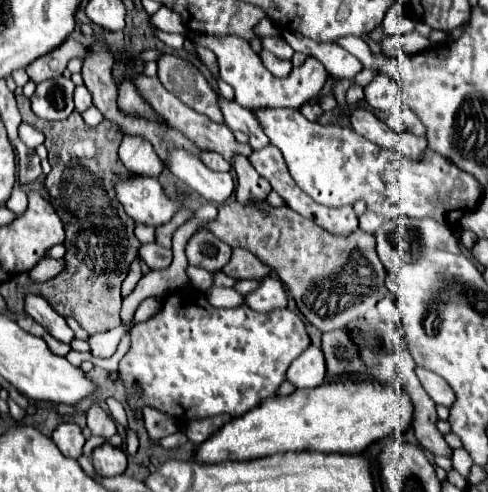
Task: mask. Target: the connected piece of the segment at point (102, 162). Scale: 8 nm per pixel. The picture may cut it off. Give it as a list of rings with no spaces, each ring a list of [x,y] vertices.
[[[16,96],[16,102],[20,114],[30,114],[26,122],[46,136],[44,146],[48,148],[48,160],[52,164],[52,172],[46,176],[46,190],[66,230],[66,270],[48,282],[20,288],[44,296],[58,314],[76,318],[88,334],[116,328],[122,322],[120,284],[140,246],[134,236],[134,220],[124,212],[112,188],[112,172],[128,174],[118,158],[118,146],[124,134],[110,120],[88,126],[76,112],[68,120],[46,122],[34,116],[26,96]]]

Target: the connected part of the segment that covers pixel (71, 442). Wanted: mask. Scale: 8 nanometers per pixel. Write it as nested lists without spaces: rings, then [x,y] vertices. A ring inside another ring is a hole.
[[[74,422],[58,424],[58,428],[52,432],[52,440],[58,446],[58,450],[68,458],[78,458],[86,442],[86,438],[82,436],[82,430]]]

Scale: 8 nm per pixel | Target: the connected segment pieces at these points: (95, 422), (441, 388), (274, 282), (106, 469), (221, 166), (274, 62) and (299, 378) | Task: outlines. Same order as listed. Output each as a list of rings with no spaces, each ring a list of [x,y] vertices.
[[[92,406],[86,414],[86,422],[88,428],[92,432],[92,436],[102,436],[106,440],[110,440],[116,434],[116,424],[114,420],[100,408],[100,406]]]
[[[416,368],[416,374],[418,374],[418,380],[420,384],[424,386],[424,390],[434,398],[436,404],[442,404],[442,406],[452,406],[454,402],[454,392],[450,390],[450,386],[434,372],[426,370],[426,368]]]
[[[276,276],[262,278],[260,288],[246,296],[246,304],[256,312],[266,312],[266,314],[270,310],[288,308],[288,296],[286,296],[284,284]]]
[[[104,442],[102,446],[96,446],[92,452],[94,470],[100,476],[118,476],[126,470],[126,454],[122,448],[112,446],[110,442]]]
[[[204,150],[200,154],[200,160],[210,168],[210,170],[218,170],[218,172],[230,172],[232,166],[218,154],[218,152],[212,152],[212,150]]]
[[[268,50],[260,52],[260,58],[264,62],[264,66],[274,74],[274,76],[286,76],[292,70],[292,62],[290,60],[282,60],[282,58],[274,58],[274,54],[270,54]]]
[[[310,344],[288,368],[286,372],[286,380],[296,388],[296,390],[304,390],[304,388],[316,388],[324,382],[326,376],[326,366],[324,366],[324,356],[320,352],[320,348],[316,348],[314,344]]]

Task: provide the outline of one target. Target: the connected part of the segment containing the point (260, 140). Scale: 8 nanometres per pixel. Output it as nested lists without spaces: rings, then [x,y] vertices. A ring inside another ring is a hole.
[[[220,98],[220,108],[224,112],[226,126],[230,130],[234,130],[234,132],[240,130],[240,132],[248,134],[252,150],[260,150],[260,148],[264,148],[264,146],[270,144],[270,140],[266,138],[266,134],[262,130],[262,124],[258,122],[258,118],[254,118],[254,112],[252,110],[242,108],[236,102],[224,100],[224,98]]]

